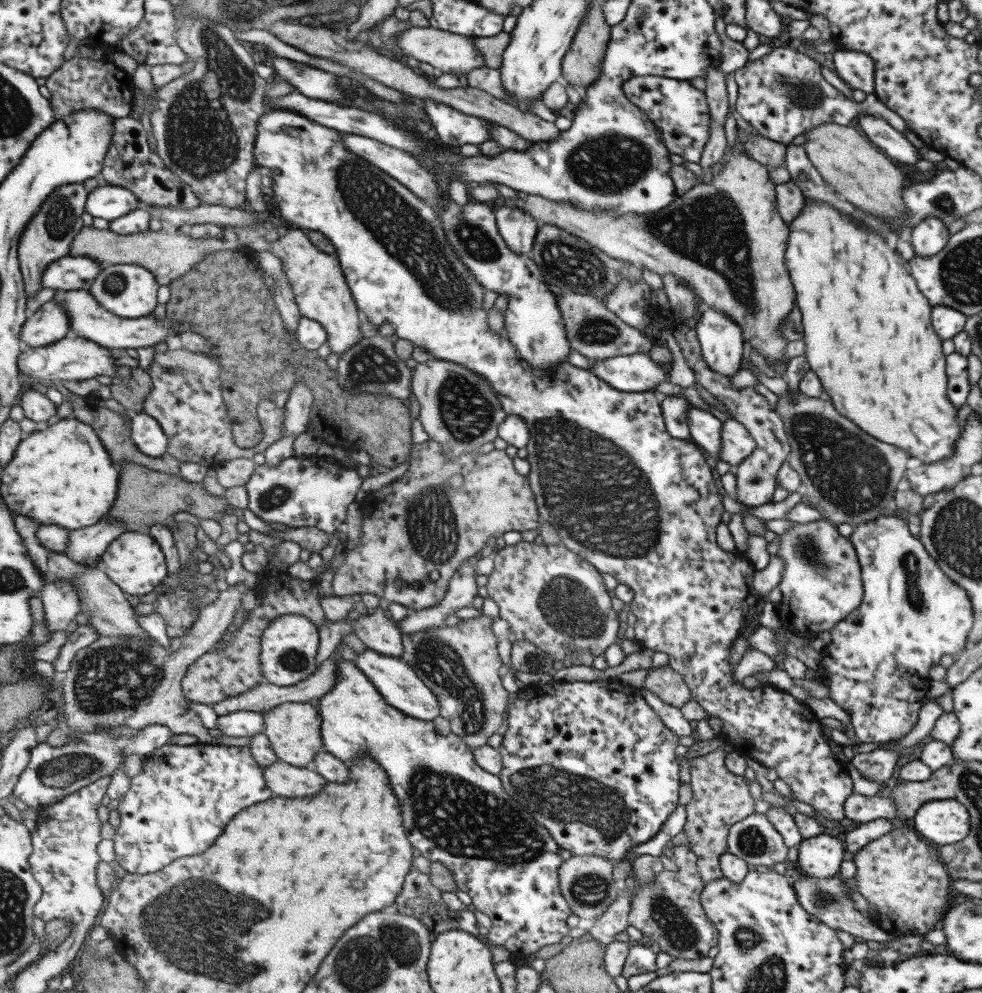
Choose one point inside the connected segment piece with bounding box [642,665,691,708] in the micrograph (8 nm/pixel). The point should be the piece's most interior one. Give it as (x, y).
(666, 684)

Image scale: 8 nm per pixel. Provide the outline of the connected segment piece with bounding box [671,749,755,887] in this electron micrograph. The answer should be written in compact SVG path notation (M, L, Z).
M715 749L705 756L688 759L692 797L687 804L684 804L686 819L683 828L679 836L675 835L675 840L671 840L675 844L675 850L677 844L682 844L678 849L691 850L696 856L697 872L703 887L715 879L721 879L722 872L718 858L727 851L726 836L729 827L753 813L753 804L755 804L747 780L725 768L726 754L723 749Z

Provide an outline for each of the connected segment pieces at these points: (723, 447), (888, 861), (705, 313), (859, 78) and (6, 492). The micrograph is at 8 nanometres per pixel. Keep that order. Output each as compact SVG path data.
M727 418L720 428L718 460L727 462L733 469L743 459L747 459L755 448L755 441L747 429L733 418Z
M910 823L896 824L887 834L882 834L877 840L864 844L852 856L851 862L855 866L856 890L867 900L867 906L872 914L866 913L867 919L875 926L882 928L887 934L898 937L908 934L924 935L939 926L947 901L951 901L951 881L946 868L938 858L940 847L922 838Z
M703 306L693 329L707 368L732 377L740 369L743 340L739 326L718 310Z
M839 48L832 53L836 75L849 89L862 90L865 94L874 93L874 66L864 52Z
M65 418L40 426L17 447L2 478L2 497L17 514L24 514L40 524L58 524L69 530L92 527L112 510L118 499L120 467L114 462L98 432L77 418Z

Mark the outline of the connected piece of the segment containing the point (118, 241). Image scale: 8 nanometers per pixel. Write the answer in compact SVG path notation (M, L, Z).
M84 226L71 245L72 256L85 256L99 261L104 268L119 264L137 264L150 269L158 277L160 285L167 286L173 280L185 276L189 270L200 262L205 254L225 248L236 248L238 234L233 227L225 227L219 238L194 238L188 229L177 229L176 233L167 234L165 230L139 232L134 235L120 235L111 229L97 229Z

